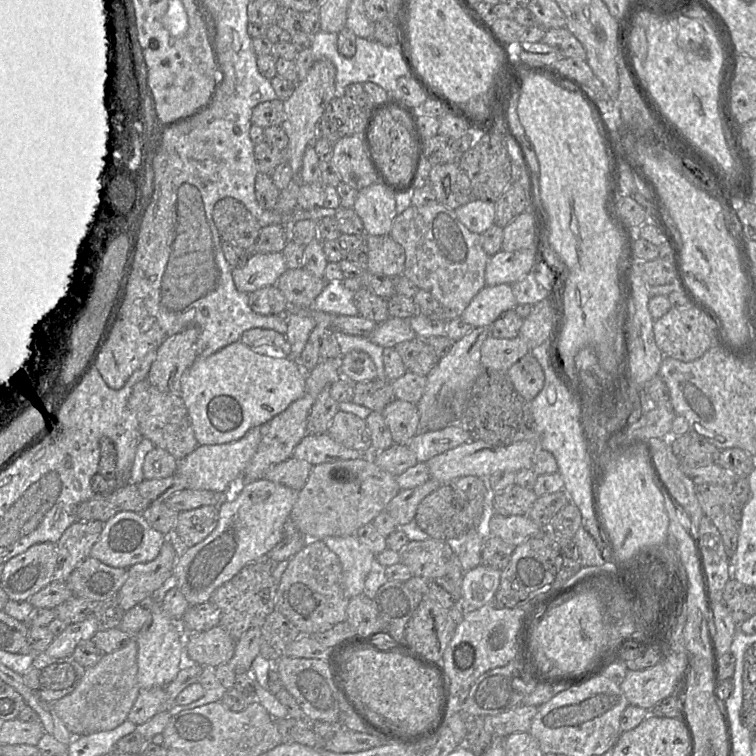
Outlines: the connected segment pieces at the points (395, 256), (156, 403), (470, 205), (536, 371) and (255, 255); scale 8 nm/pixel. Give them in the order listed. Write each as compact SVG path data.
M367 235L365 241L368 251L364 271L391 278L401 276L405 265L405 251L390 235Z
M144 379L133 387L128 407L136 418L142 437L151 440L155 447L168 451L177 460L189 455L199 445L190 416L179 393L159 391Z
M473 199L454 210L459 221L471 232L482 234L494 224L494 202Z
M530 352L513 364L506 375L517 393L528 402L540 393L545 382L544 371Z
M251 252L244 266L232 269L232 277L236 288L249 294L262 287L275 285L287 269L282 252Z

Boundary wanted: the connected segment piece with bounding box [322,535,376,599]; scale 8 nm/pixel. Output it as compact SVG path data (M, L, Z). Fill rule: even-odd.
M356 535L327 536L322 541L341 562L348 599L362 594L376 555Z

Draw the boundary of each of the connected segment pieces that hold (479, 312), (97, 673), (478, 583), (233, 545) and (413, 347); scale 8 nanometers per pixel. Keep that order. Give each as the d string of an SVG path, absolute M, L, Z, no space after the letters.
M510 284L483 287L462 312L461 318L473 328L490 326L503 312L517 305Z
M133 638L125 647L104 654L94 666L86 668L79 685L53 703L58 717L74 736L108 731L128 719L141 687L138 681L138 644Z
M483 564L466 571L460 580L465 609L477 609L492 603L500 585L501 570Z
M259 478L241 483L236 490L218 506L218 524L200 543L187 548L177 559L173 582L183 593L189 606L210 601L213 592L233 578L245 565L263 559L283 537L283 524L297 501L300 490Z
M416 337L394 347L400 354L407 371L426 376L439 358L425 339Z

